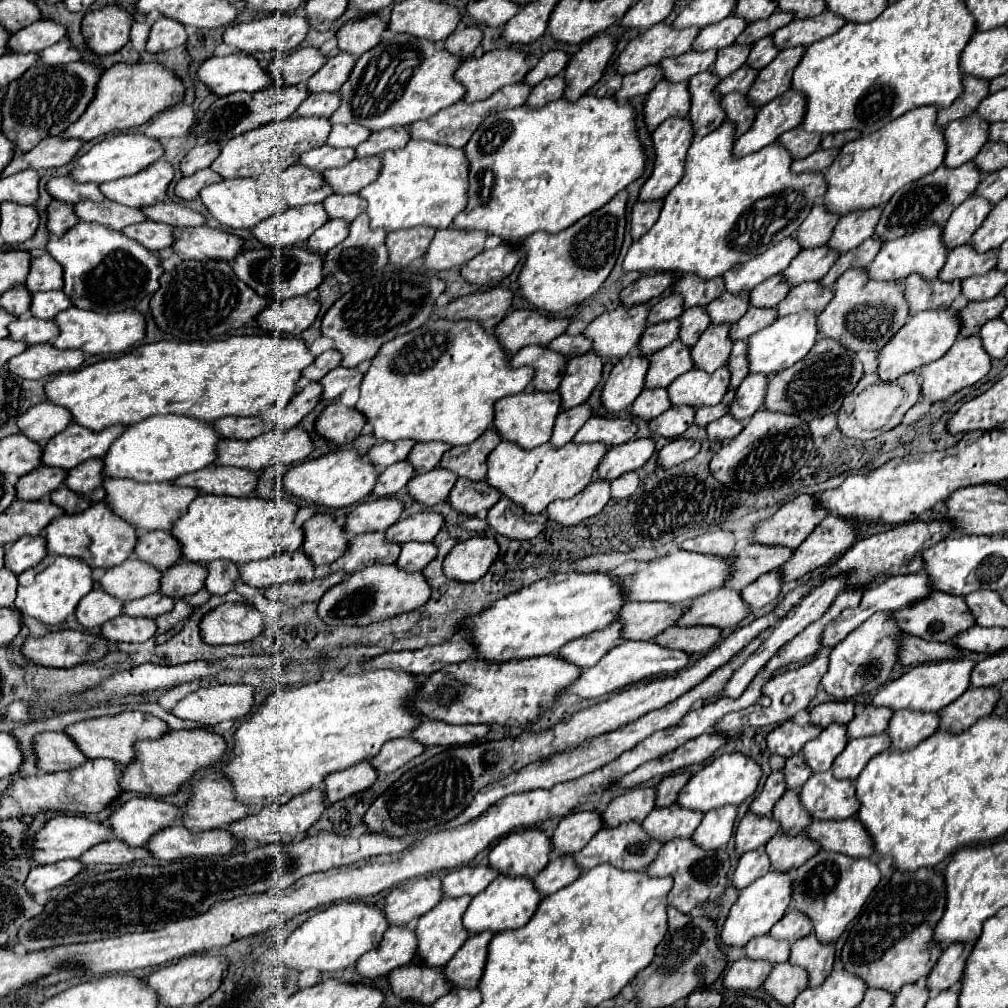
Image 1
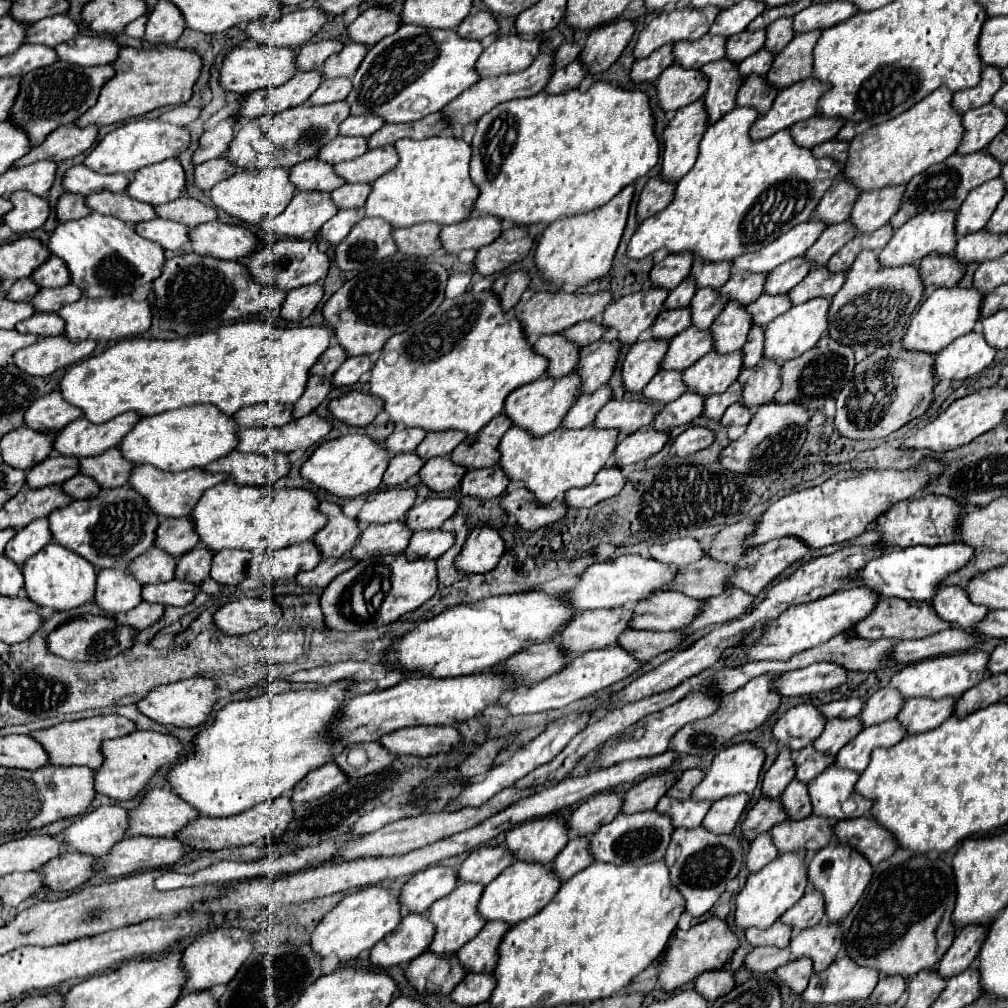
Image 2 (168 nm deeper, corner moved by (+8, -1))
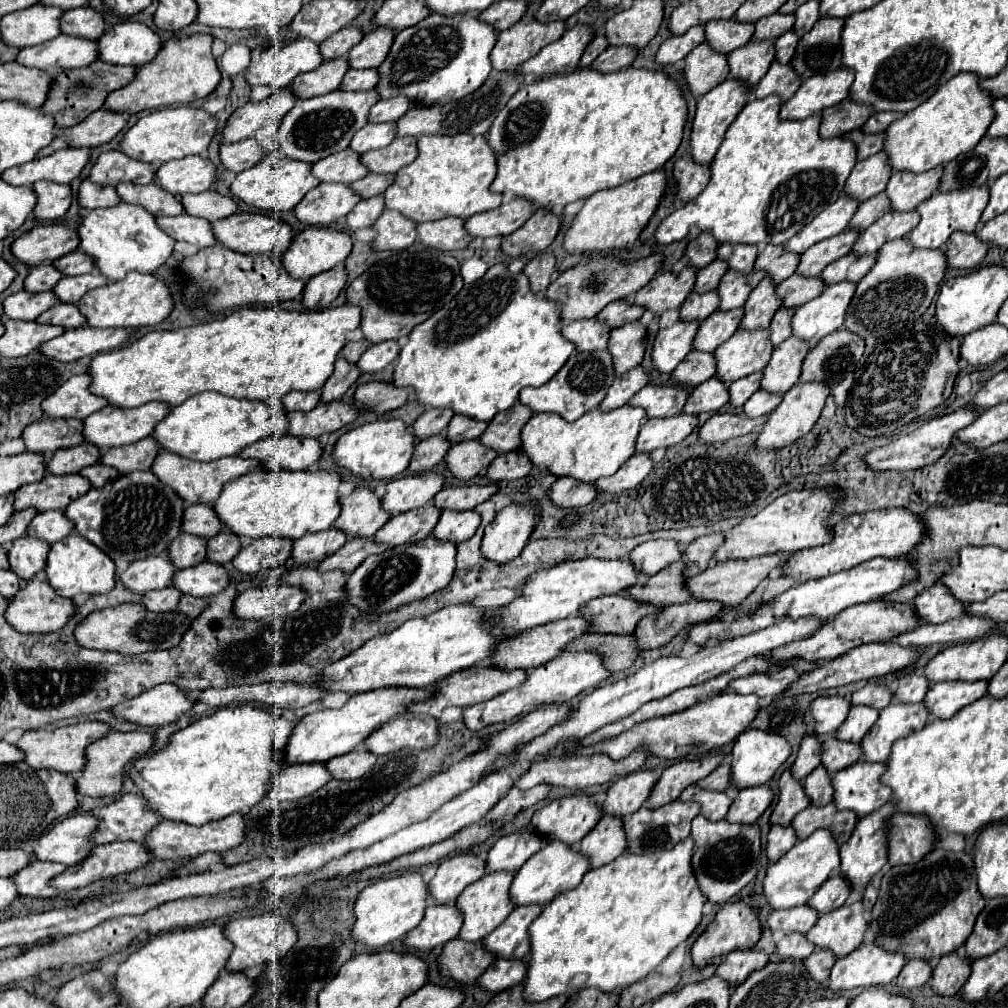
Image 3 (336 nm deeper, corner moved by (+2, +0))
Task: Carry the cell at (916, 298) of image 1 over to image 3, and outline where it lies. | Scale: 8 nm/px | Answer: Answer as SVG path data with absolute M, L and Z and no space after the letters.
M975 232L973 234L953 234L945 244L945 256L951 268L975 268L983 262L989 250L987 242L981 242Z

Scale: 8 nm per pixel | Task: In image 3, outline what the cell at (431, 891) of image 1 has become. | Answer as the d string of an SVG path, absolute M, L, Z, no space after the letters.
M457 854L445 862L439 864L437 868L437 874L435 878L429 882L429 894L431 898L437 902L437 904L455 904L459 894L469 886L473 884L475 880L479 880L483 874L485 874L485 860L475 856L475 854Z

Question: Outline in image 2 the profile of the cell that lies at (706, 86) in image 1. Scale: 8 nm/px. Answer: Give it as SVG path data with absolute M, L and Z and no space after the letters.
M727 59L707 63L699 71L709 81L703 105L707 111L707 123L713 125L735 107L735 93L741 85L741 77L737 73L737 65Z

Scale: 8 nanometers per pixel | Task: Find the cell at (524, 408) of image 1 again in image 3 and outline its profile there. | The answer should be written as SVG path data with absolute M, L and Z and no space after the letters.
M609 350L577 352L577 354L573 352L573 358L569 358L569 362L561 368L561 374L557 374L553 382L547 382L537 390L533 388L521 390L519 402L529 406L533 412L555 412L561 414L567 422L573 422L601 404L601 400L609 390L609 384L613 384L613 378L615 378L615 370Z

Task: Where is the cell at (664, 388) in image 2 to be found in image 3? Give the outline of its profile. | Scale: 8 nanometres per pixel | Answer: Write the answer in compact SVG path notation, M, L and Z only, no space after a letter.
M693 350L677 366L677 370L673 372L673 380L679 384L685 384L687 388L695 388L705 380L713 378L715 372L717 372L717 364L713 362L713 354Z

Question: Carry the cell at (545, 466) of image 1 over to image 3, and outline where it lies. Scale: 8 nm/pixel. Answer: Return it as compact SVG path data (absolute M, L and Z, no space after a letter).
M629 404L609 412L595 408L575 422L565 422L559 414L533 414L521 432L523 450L531 462L545 472L591 484L601 476L615 474L621 464L633 456L635 440L645 416L645 410Z

